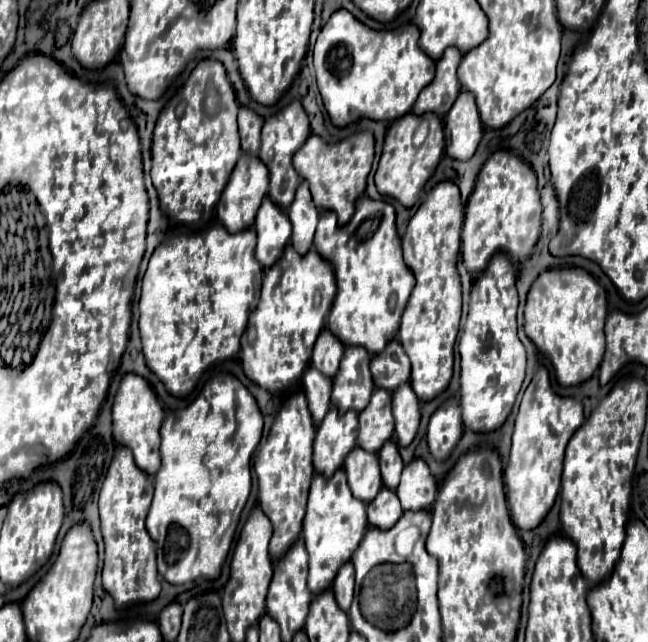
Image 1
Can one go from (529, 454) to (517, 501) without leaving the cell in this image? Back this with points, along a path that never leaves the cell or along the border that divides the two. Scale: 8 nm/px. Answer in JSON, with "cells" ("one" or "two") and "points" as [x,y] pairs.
{"cells":"one","points":[[523,478]]}

